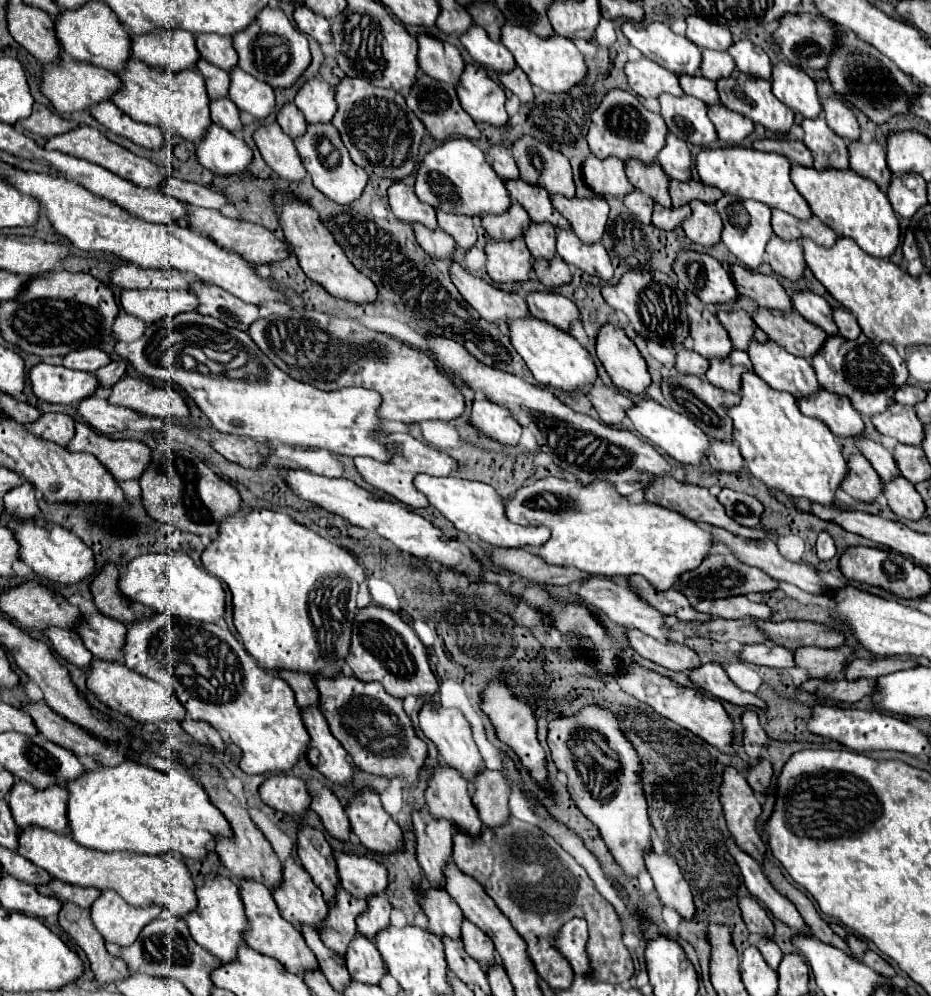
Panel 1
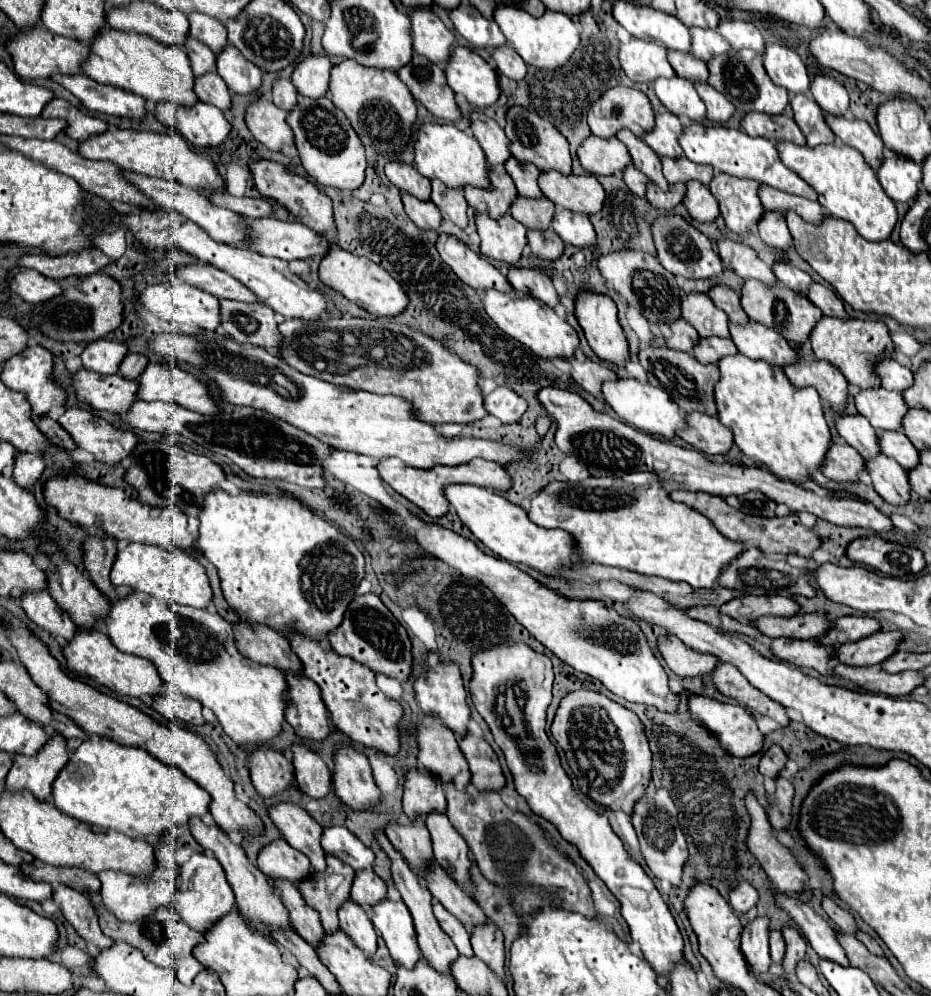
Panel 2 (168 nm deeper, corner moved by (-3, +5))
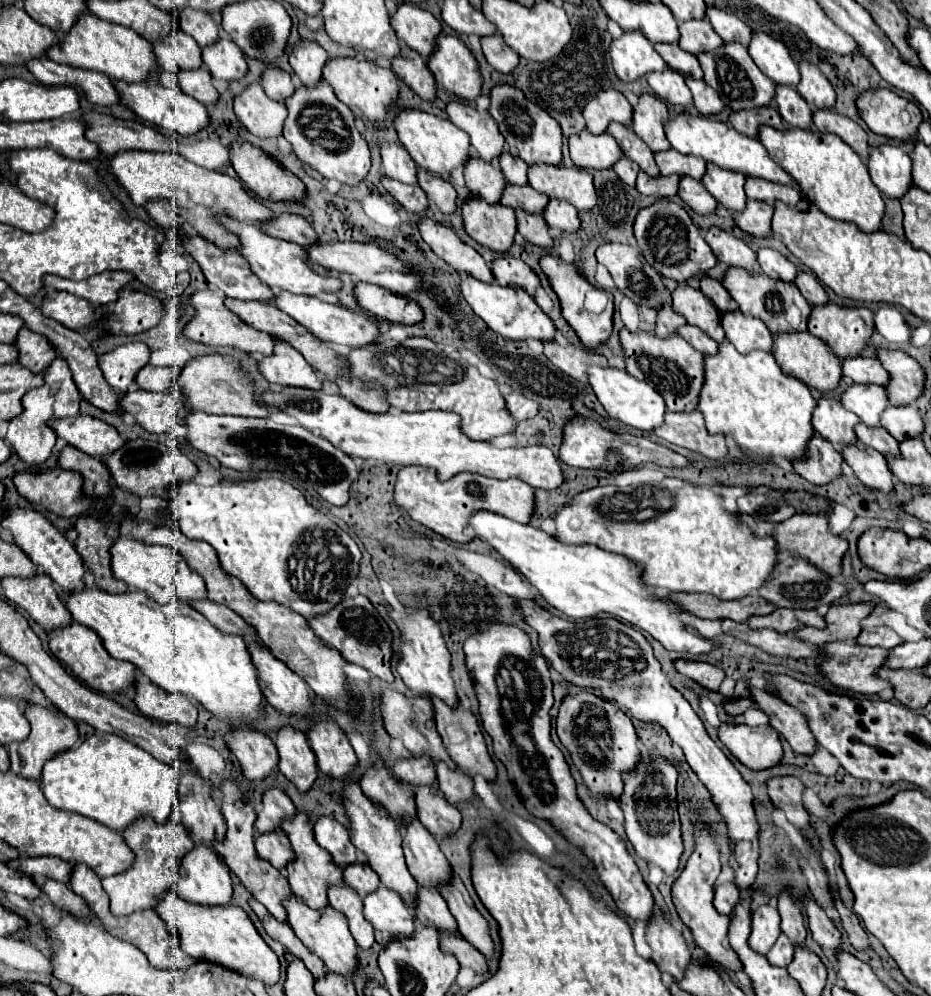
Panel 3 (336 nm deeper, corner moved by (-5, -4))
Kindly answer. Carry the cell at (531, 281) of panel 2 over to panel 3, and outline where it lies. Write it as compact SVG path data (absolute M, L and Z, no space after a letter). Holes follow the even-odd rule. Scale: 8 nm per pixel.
M499 256L493 266L493 276L501 286L515 286L515 288L523 288L527 290L531 296L535 296L535 290L541 286L539 276L519 258L511 258L511 256Z

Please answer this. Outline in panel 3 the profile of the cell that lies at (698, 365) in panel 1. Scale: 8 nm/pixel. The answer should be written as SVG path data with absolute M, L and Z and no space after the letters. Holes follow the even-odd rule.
M671 306L659 308L655 334L657 334L659 338L669 338L669 336L677 334L677 328L681 328L681 326L685 326L685 324L687 324L687 322L683 320L683 316L679 316L677 312L673 312Z

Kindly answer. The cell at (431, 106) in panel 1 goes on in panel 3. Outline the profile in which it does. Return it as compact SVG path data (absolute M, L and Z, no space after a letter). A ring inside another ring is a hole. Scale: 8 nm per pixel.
M401 44L401 56L391 62L395 74L423 100L437 100L437 82L427 62L411 48Z

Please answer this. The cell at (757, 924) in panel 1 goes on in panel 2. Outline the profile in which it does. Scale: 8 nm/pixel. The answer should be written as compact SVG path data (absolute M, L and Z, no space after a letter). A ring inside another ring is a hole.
M737 883L737 887L729 893L729 903L739 913L747 913L749 909L753 909L757 905L757 899L759 895L749 883Z

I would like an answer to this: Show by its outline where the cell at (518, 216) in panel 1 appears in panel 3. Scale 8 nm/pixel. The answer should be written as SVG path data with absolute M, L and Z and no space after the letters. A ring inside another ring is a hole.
M471 158L465 164L465 182L471 196L483 198L489 204L499 204L503 188L507 186L501 168L497 164L487 164L481 158Z

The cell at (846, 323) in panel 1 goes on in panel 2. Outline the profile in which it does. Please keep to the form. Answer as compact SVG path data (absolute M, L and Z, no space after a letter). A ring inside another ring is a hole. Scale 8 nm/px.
M811 283L807 297L813 301L815 307L821 309L823 315L835 315L835 317L847 317L845 309L843 309L843 301L823 283Z

